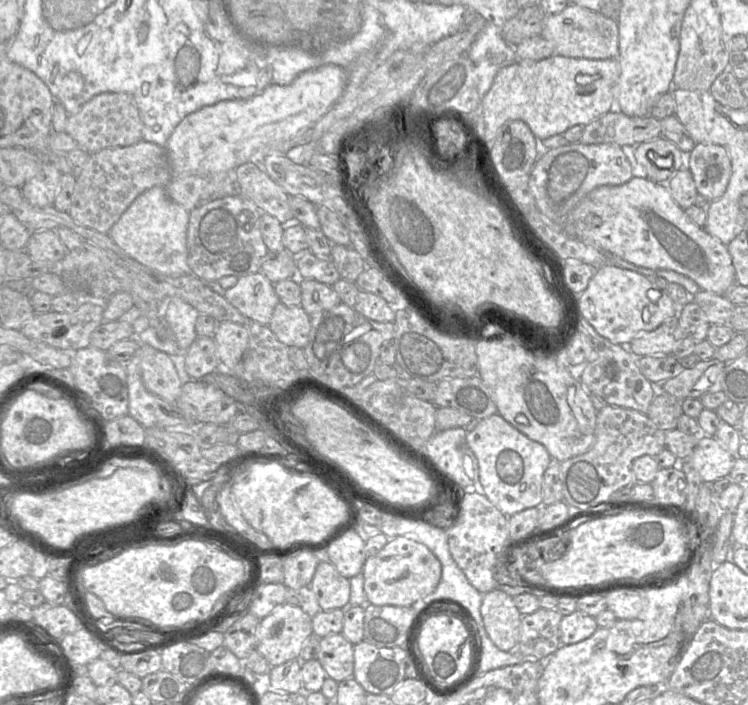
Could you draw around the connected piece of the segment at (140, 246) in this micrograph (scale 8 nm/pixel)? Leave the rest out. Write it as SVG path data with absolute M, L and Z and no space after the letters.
M155 186L132 202L108 234L124 253L142 265L166 276L179 277L192 274L187 262L188 223L189 211L171 200L165 188Z

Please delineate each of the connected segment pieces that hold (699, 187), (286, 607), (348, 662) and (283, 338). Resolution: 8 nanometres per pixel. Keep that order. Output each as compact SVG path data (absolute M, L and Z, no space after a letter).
M696 144L687 154L697 192L710 201L719 199L728 186L732 166L728 151L717 144Z
M283 603L260 620L257 626L256 650L268 661L271 667L299 658L306 640L312 635L312 617L300 606Z
M333 633L320 639L317 659L326 675L335 681L353 677L354 645L342 633Z
M279 302L268 324L279 341L286 346L304 348L309 341L310 315L299 306L287 306Z

